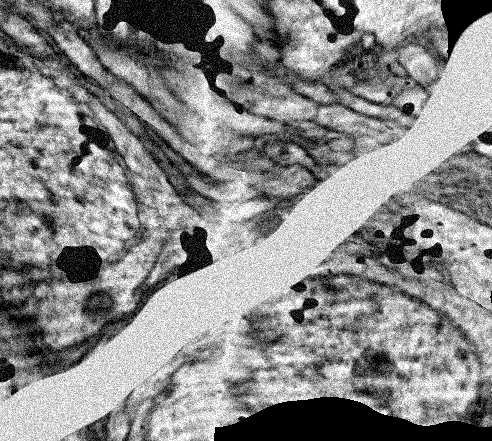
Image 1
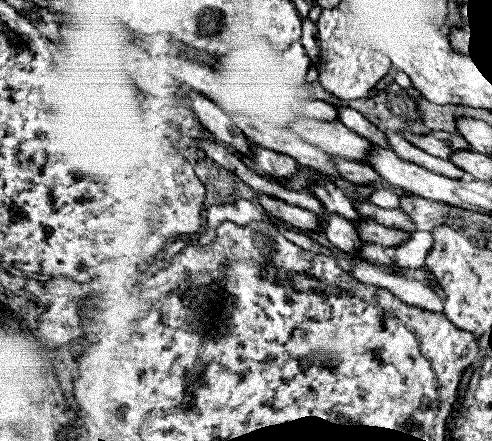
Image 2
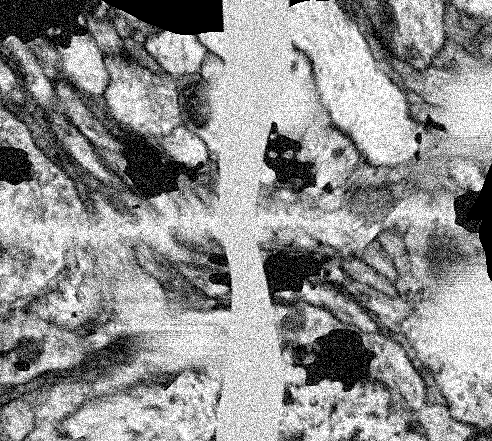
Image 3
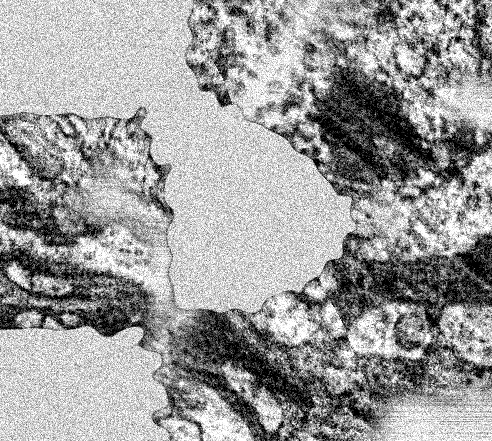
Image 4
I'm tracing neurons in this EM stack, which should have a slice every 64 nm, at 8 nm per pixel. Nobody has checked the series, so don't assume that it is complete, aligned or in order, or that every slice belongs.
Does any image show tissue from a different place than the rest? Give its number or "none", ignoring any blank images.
4

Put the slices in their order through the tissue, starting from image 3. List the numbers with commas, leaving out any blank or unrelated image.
3, 1, 2

